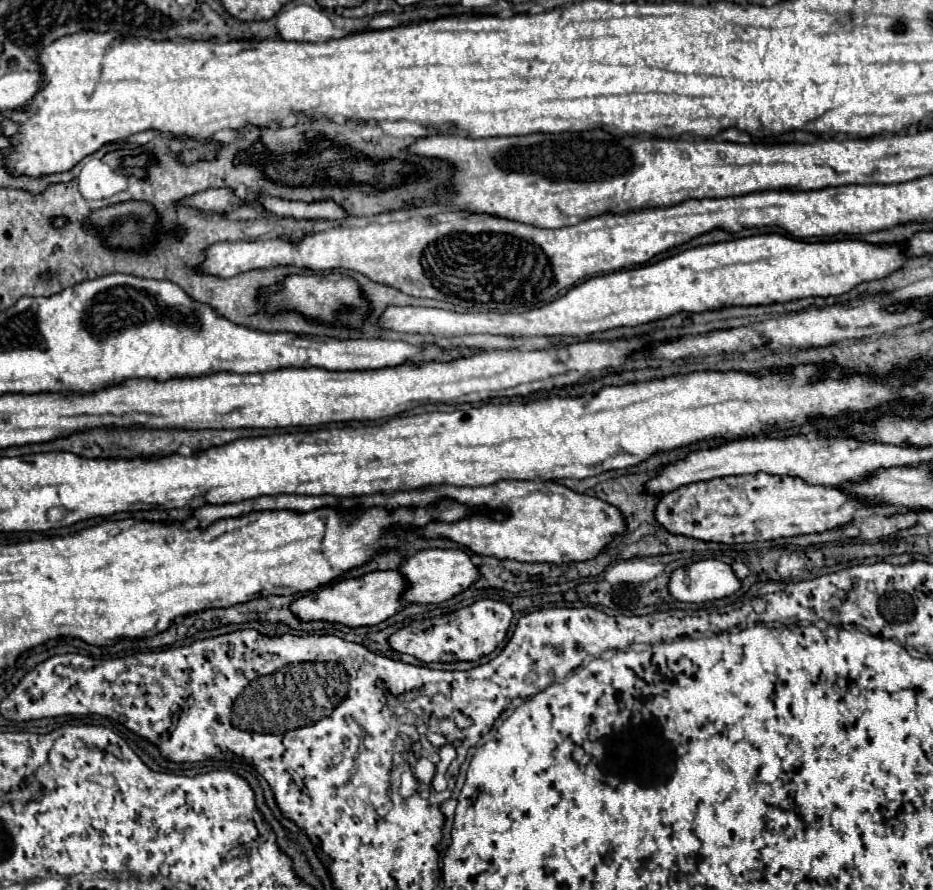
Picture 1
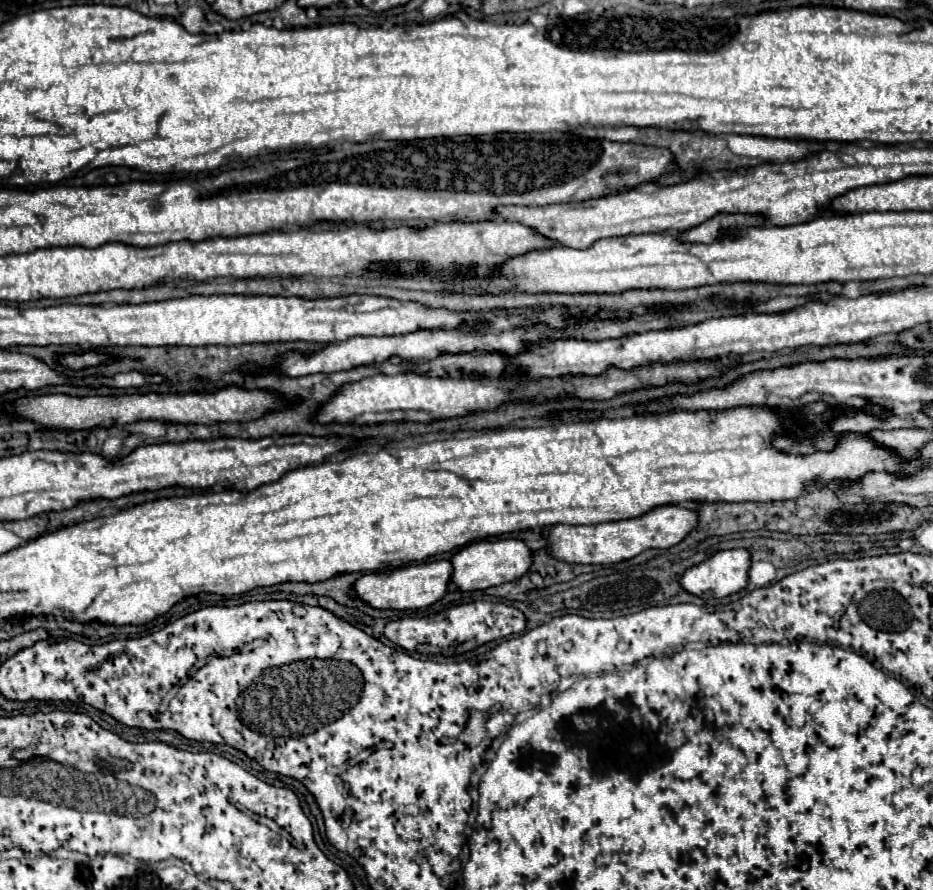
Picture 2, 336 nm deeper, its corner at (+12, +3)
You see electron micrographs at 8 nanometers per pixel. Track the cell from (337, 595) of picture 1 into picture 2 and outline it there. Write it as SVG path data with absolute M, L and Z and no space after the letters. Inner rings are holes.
M448 560L410 564L386 572L364 574L354 582L352 590L356 598L360 598L362 602L366 602L376 610L418 610L434 604L446 594L446 588L450 584L450 574L452 574L452 564Z

